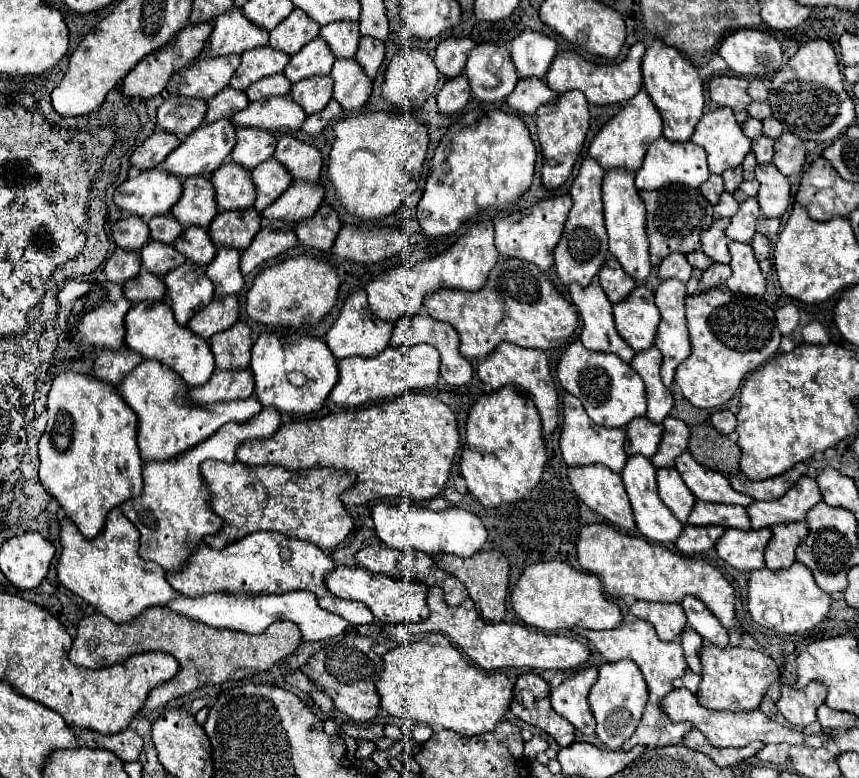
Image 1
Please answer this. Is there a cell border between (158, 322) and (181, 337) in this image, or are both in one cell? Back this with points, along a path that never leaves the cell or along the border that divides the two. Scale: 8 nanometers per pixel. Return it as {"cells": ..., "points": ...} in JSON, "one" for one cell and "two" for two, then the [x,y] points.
{"cells":"one","points":[[173,329]]}

